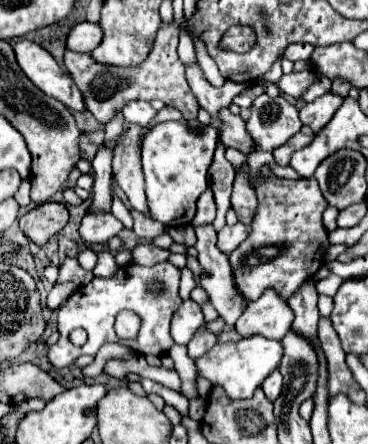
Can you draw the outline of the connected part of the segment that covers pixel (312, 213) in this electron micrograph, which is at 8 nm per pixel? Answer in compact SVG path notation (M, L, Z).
M268 166L258 170L256 194L260 206L250 226L250 234L230 254L234 278L246 300L256 300L266 288L276 290L282 300L288 300L324 266L324 252L330 244L322 224L322 212L328 202L324 200L316 178L286 180L274 176Z

